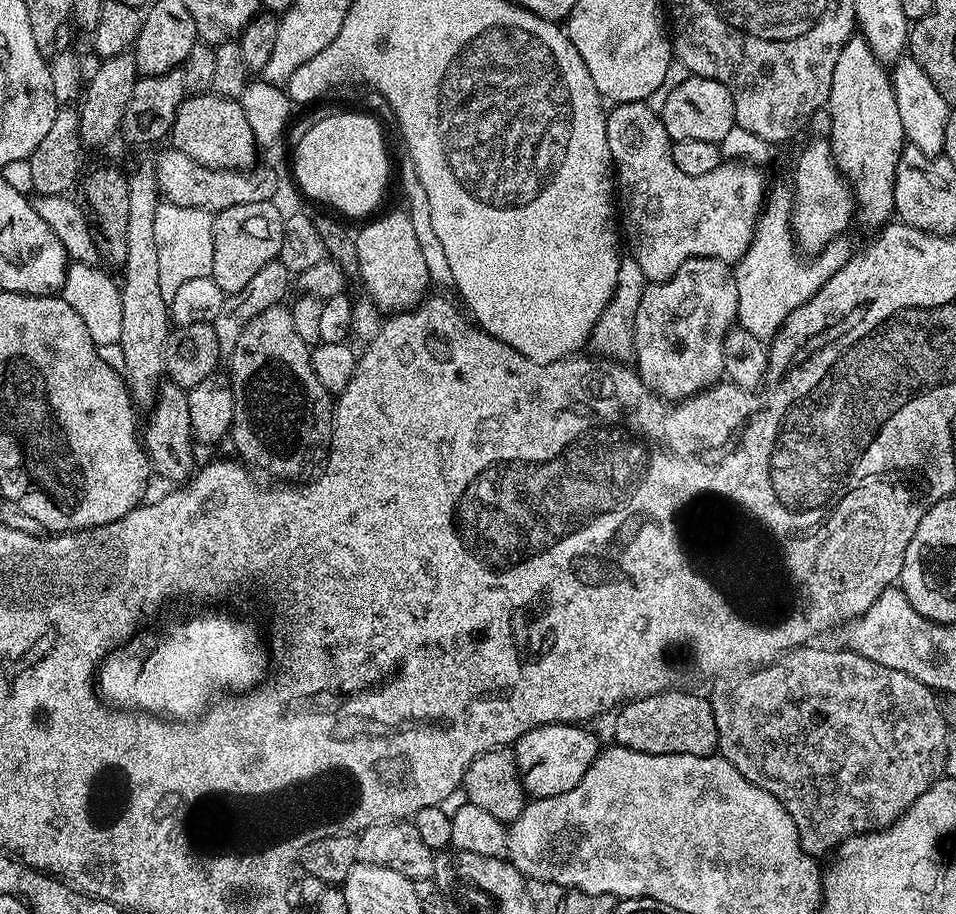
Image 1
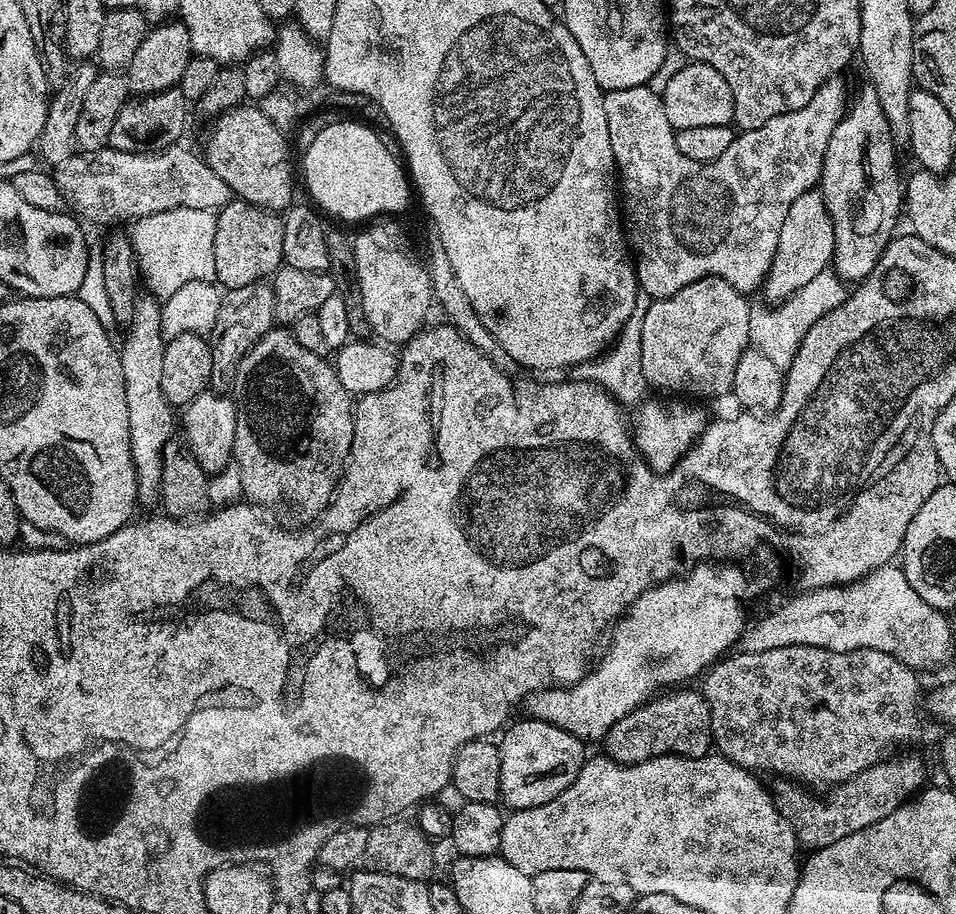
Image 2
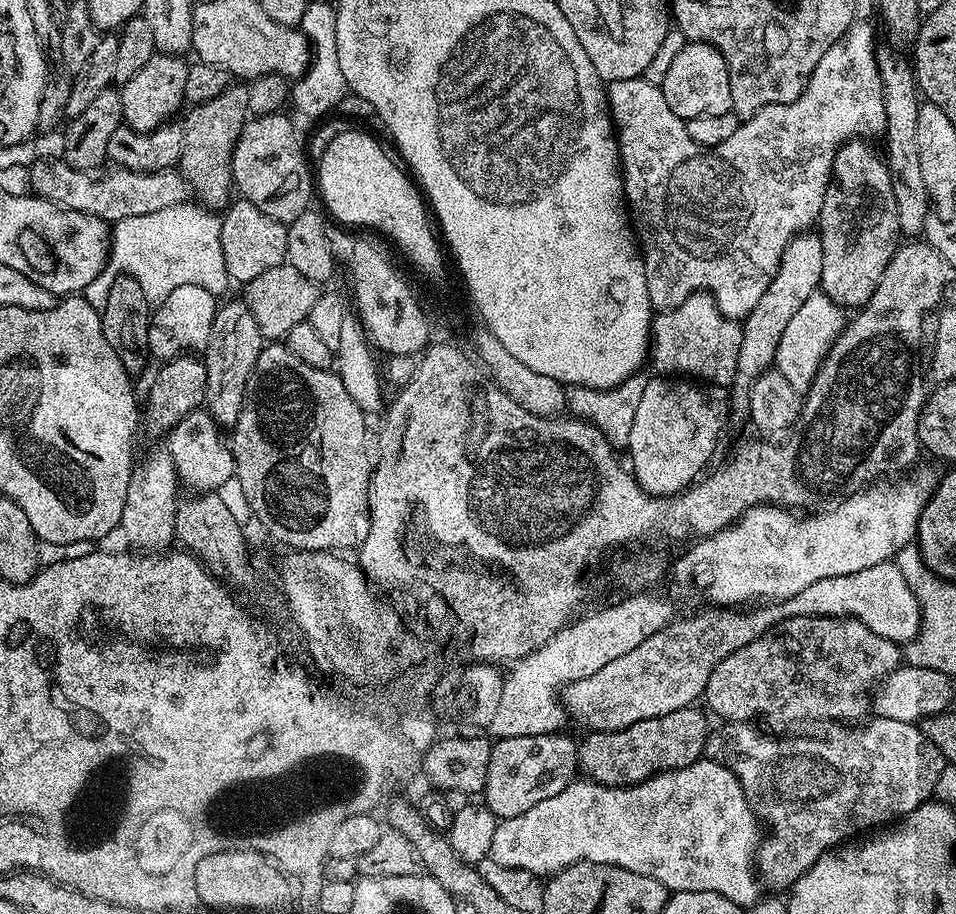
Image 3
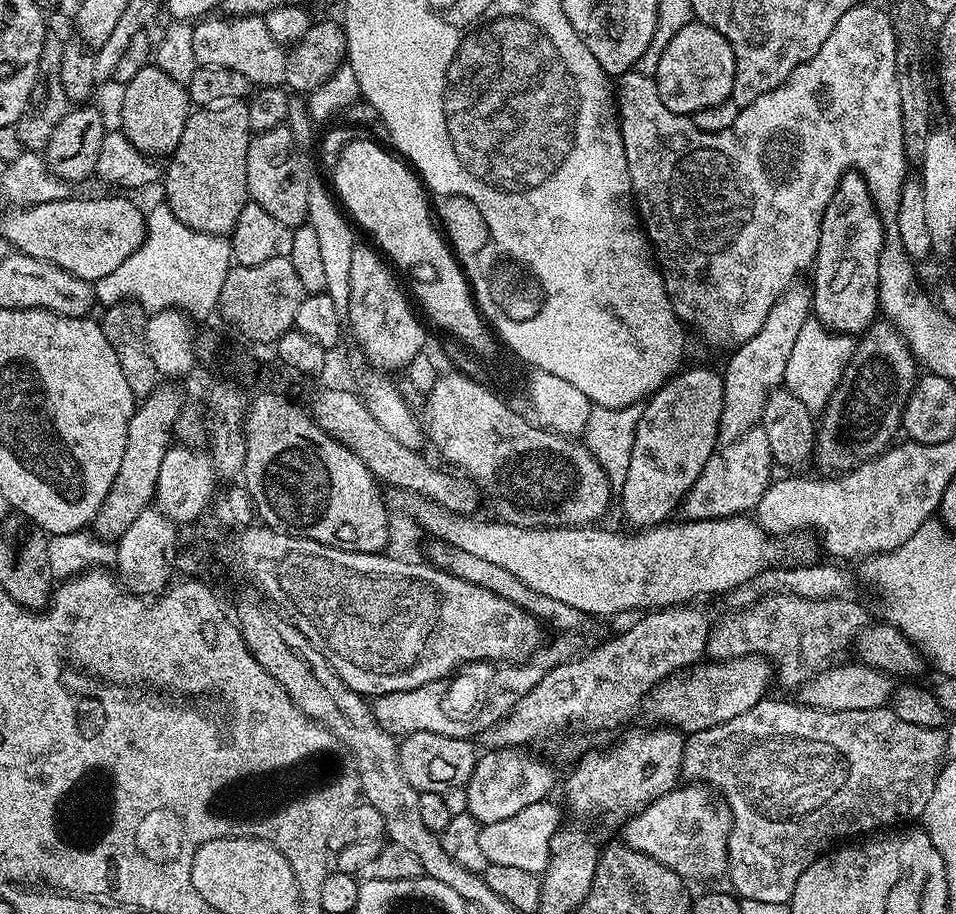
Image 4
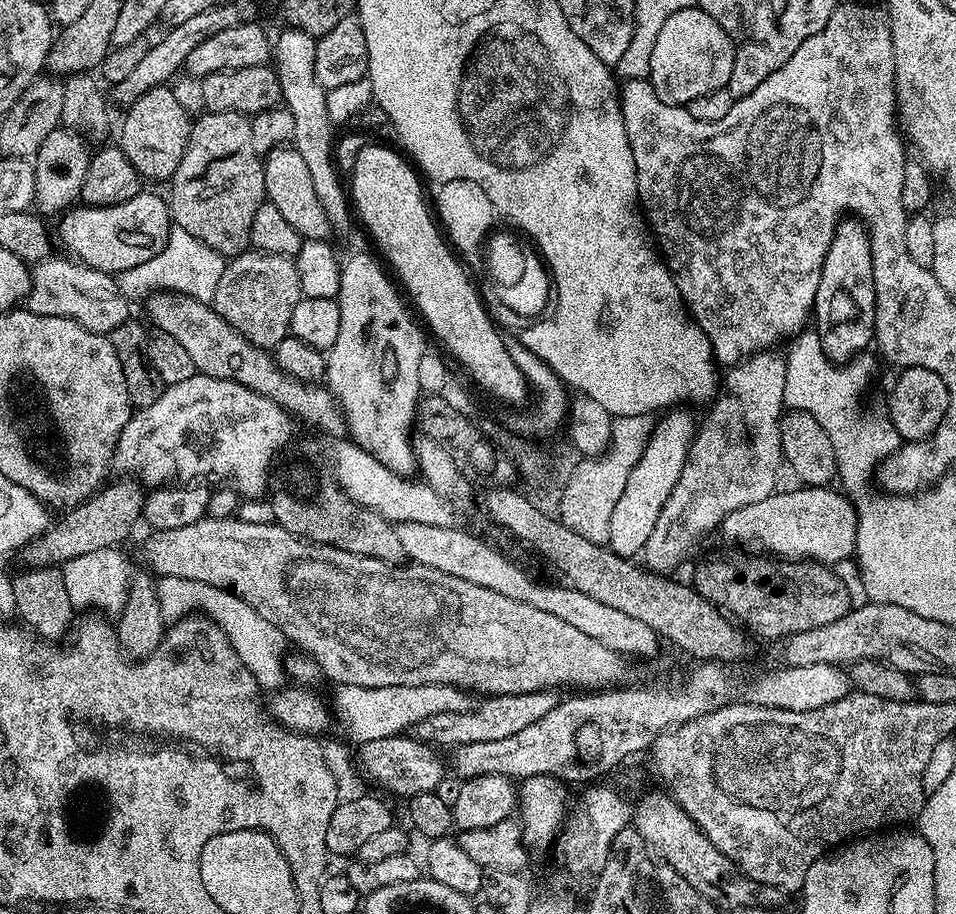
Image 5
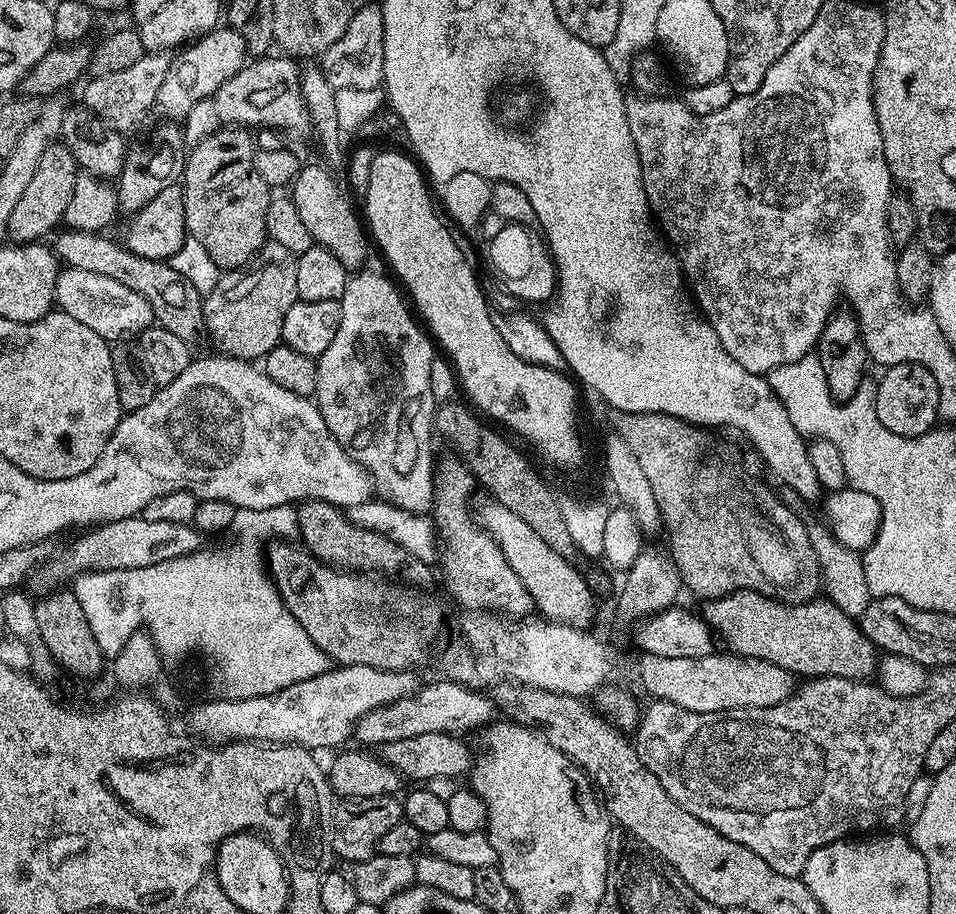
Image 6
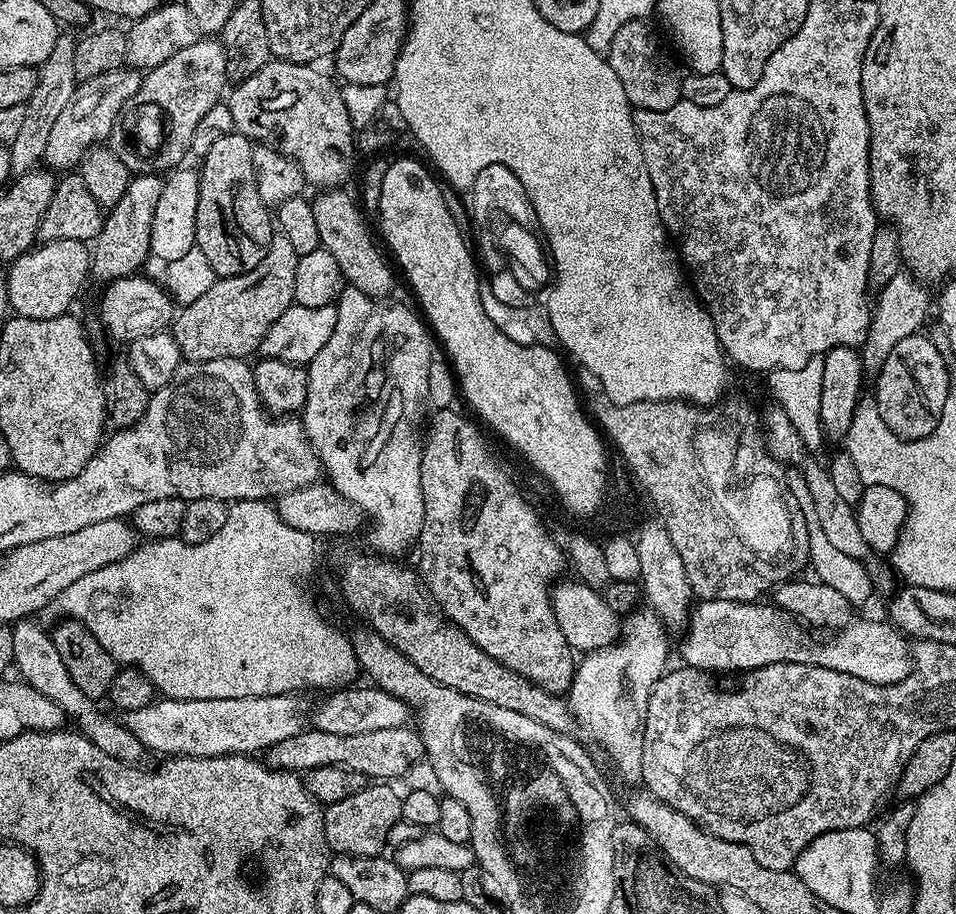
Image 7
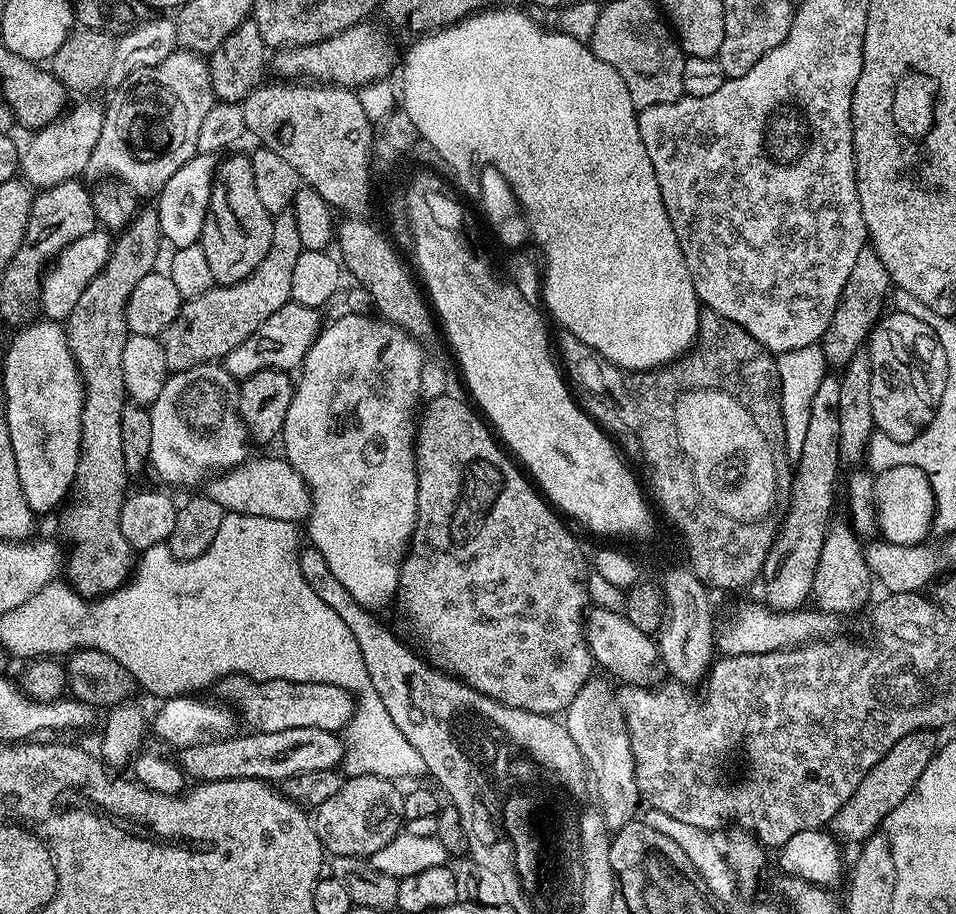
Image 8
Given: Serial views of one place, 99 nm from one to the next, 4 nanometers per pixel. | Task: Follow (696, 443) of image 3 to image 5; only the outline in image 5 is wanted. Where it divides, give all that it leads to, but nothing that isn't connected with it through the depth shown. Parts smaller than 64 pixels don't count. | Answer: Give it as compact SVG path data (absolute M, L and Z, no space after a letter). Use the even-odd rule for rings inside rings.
M676 406L665 411L655 421L651 436L648 437L642 456L630 470L630 478L626 478L626 490L622 490L622 498L614 506L614 514L610 518L610 538L607 547L614 554L636 558L643 553L650 534L654 531L654 522L658 522L658 514L662 514L664 500L674 490L678 478L682 474L682 466L688 457L688 448L698 427L697 417L684 412L683 407Z

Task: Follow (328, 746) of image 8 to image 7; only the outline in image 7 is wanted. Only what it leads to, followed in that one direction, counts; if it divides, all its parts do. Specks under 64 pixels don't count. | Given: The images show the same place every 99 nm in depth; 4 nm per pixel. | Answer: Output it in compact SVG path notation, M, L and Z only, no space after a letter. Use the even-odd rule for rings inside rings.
M410 726L391 728L385 732L371 732L365 736L326 734L318 727L313 727L312 732L308 731L302 730L294 738L286 738L286 742L278 742L266 749L268 767L281 768L284 772L303 774L318 766L339 764L345 768L351 768L353 772L359 772L373 781L392 782L395 781L395 776L406 775L411 764L425 759L424 743L419 731Z

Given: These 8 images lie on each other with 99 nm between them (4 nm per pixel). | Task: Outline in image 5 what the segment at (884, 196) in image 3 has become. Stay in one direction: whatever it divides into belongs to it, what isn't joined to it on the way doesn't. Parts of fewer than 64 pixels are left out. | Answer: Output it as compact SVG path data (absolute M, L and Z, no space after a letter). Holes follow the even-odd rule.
M845 218L840 221L830 242L830 250L826 250L826 258L822 262L822 278L818 282L816 307L814 309L814 331L820 335L822 350L836 364L855 361L856 355L867 344L873 343L876 335L876 287L874 286L874 270L872 269L872 247L868 237L868 229L859 218Z

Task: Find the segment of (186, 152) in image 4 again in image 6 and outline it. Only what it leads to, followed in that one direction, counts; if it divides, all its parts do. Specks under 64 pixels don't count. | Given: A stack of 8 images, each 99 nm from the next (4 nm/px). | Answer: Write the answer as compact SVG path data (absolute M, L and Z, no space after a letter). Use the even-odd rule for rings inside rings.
M221 126L210 138L198 142L184 161L182 187L184 190L184 227L193 240L202 242L206 254L222 270L244 267L268 240L266 210L270 199L268 183L254 166L253 133L243 126Z

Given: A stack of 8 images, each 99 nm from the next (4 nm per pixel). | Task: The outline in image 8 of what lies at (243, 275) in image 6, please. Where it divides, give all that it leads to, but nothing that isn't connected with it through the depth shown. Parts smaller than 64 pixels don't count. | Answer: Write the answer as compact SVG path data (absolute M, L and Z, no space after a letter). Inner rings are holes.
M292 211L275 213L270 250L247 278L237 284L214 286L209 292L181 303L180 317L162 333L160 340L169 369L185 372L194 366L223 361L234 346L246 342L246 338L250 338L250 334L254 334L254 330L258 330L274 310L291 301L290 281L294 265L304 252L302 238L298 235L298 222L294 220Z

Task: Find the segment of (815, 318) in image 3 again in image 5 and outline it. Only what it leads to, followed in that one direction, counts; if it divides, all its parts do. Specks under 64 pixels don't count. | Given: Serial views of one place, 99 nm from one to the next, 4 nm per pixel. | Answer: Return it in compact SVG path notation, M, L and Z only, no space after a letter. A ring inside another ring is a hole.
M805 330L795 337L793 346L786 352L786 374L784 375L784 402L789 409L806 411L818 420L818 425L826 430L834 446L836 471L843 491L864 492L868 488L868 479L880 467L880 461L886 459L890 451L888 436L890 424L887 419L879 420L868 412L856 408L860 404L860 395L868 388L868 376L856 372L856 364L836 364L822 350L820 335L814 330Z

